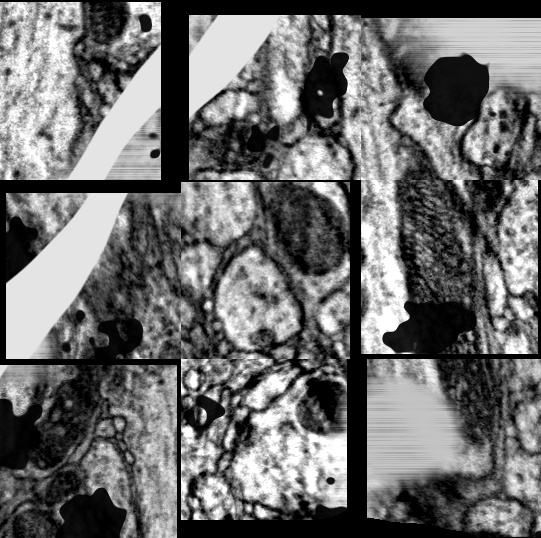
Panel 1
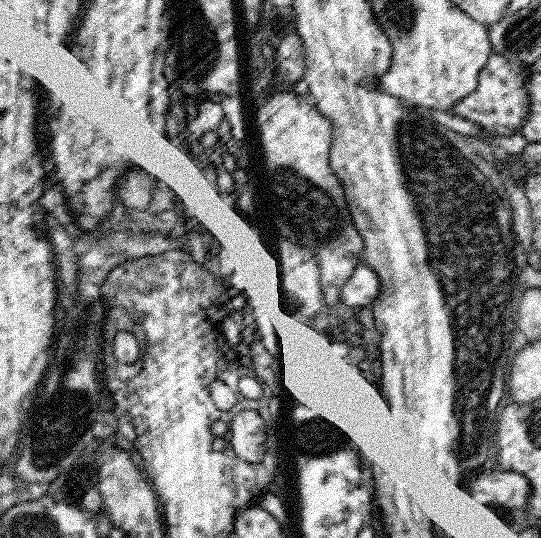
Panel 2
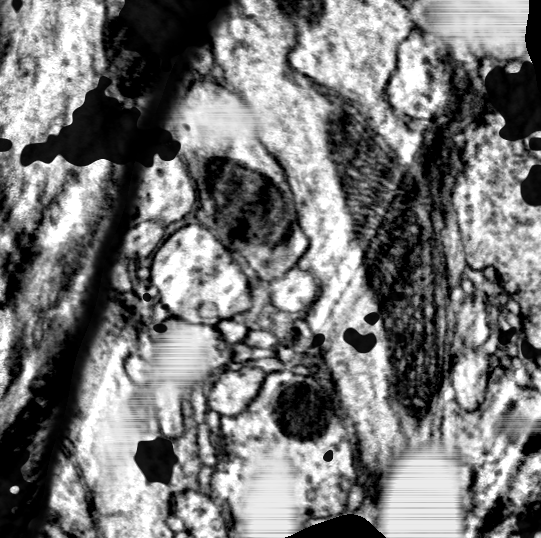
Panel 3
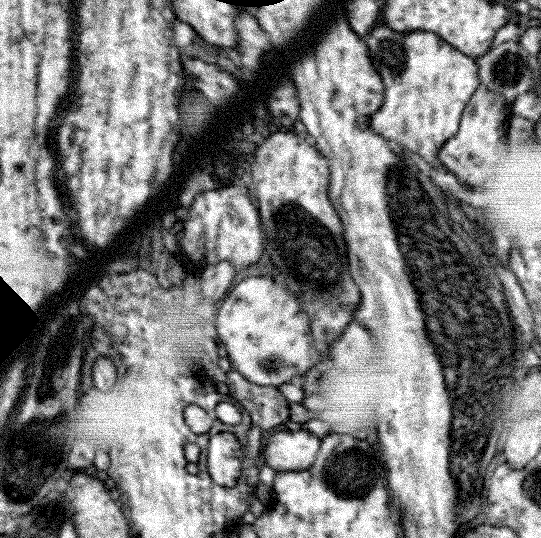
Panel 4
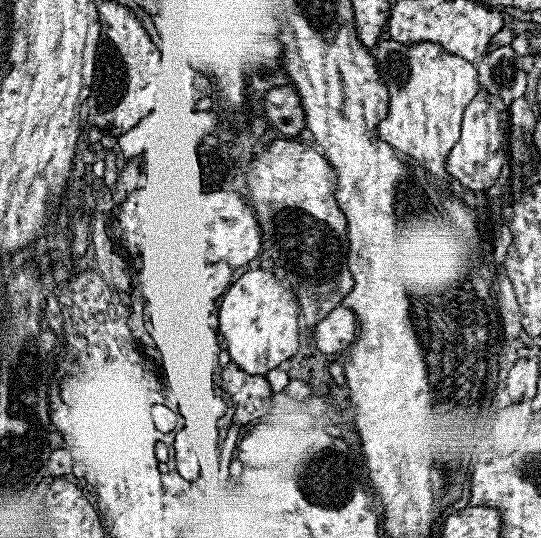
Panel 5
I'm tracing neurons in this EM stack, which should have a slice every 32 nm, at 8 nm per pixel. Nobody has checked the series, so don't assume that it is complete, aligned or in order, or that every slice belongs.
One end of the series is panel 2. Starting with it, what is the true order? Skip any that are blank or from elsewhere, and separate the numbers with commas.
2, 4, 5, 3, 1

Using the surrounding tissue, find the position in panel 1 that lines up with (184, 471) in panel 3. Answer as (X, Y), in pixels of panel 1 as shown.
(207, 456)

